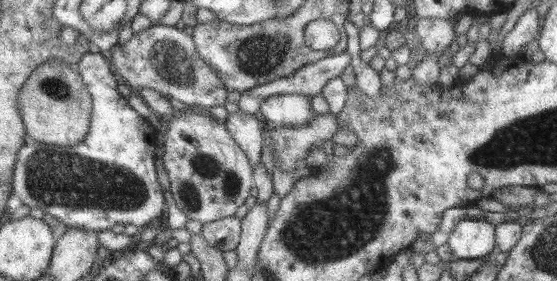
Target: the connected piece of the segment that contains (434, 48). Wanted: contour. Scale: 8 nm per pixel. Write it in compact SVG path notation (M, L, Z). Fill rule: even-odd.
M418 18L415 19L415 33L418 36L422 50L430 55L440 56L456 36L453 32L453 22L443 18Z

